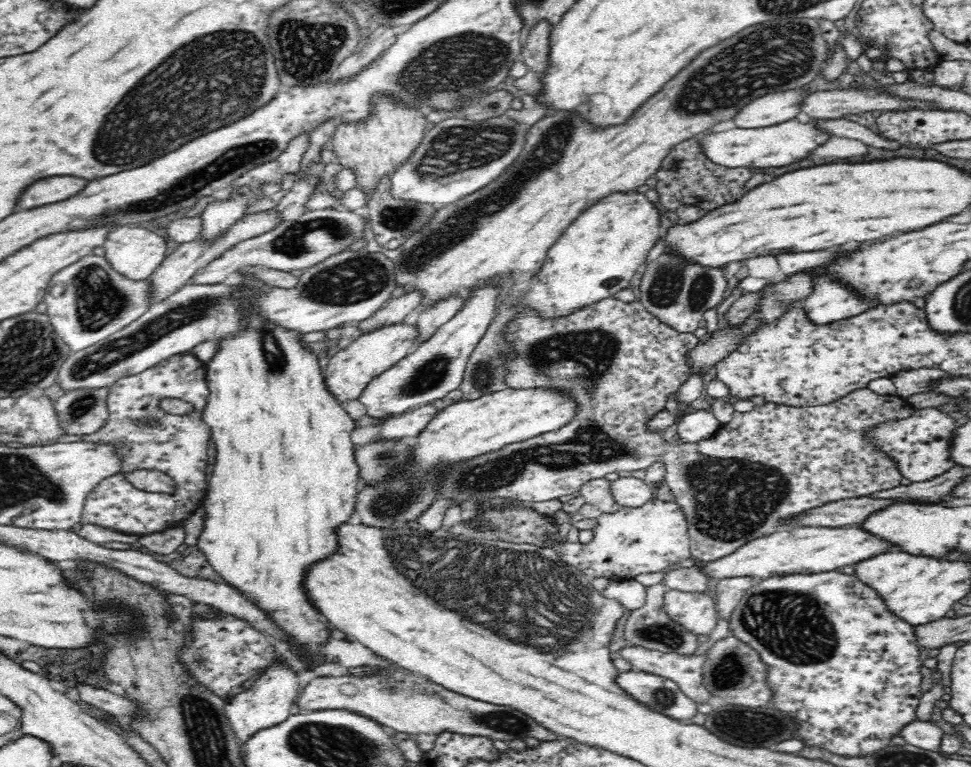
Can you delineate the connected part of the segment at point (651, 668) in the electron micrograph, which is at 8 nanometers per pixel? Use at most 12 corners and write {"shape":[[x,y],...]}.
{"shape":[[626,646],[635,670],[673,680],[696,704],[713,695],[702,682],[707,653]]}

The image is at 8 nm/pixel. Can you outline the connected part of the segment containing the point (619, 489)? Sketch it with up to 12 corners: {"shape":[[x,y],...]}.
{"shape":[[632,476],[609,481],[621,507],[638,508],[652,500],[652,487]]}

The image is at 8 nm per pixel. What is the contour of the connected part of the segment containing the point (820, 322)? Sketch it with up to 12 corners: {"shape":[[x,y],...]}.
{"shape":[[816,278],[802,302],[815,326],[858,316],[873,304],[849,288]]}

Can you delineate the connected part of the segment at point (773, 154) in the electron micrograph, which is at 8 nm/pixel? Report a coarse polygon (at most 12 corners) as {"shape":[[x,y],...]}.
{"shape":[[791,119],[702,133],[714,163],[743,172],[806,160],[833,138]]}

